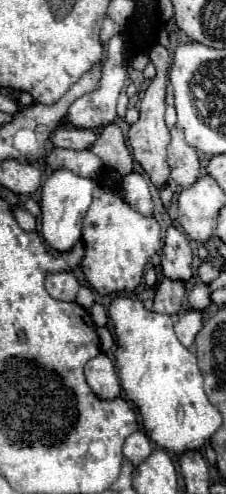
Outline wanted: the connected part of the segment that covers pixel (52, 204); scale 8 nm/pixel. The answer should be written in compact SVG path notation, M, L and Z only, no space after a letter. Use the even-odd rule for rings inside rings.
M56 169L48 175L42 187L42 201L40 201L40 207L42 207L42 231L40 233L52 249L68 251L80 239L82 219L92 203L94 185L96 183L90 177L80 177L68 169Z

